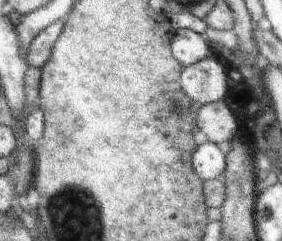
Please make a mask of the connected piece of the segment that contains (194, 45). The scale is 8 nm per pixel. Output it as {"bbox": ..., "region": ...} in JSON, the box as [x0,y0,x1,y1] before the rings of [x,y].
{"bbox":[173,28,209,67],"region":[[[179,28],[173,39],[173,55],[182,66],[188,67],[209,56],[208,42],[202,34],[190,29]]]}

